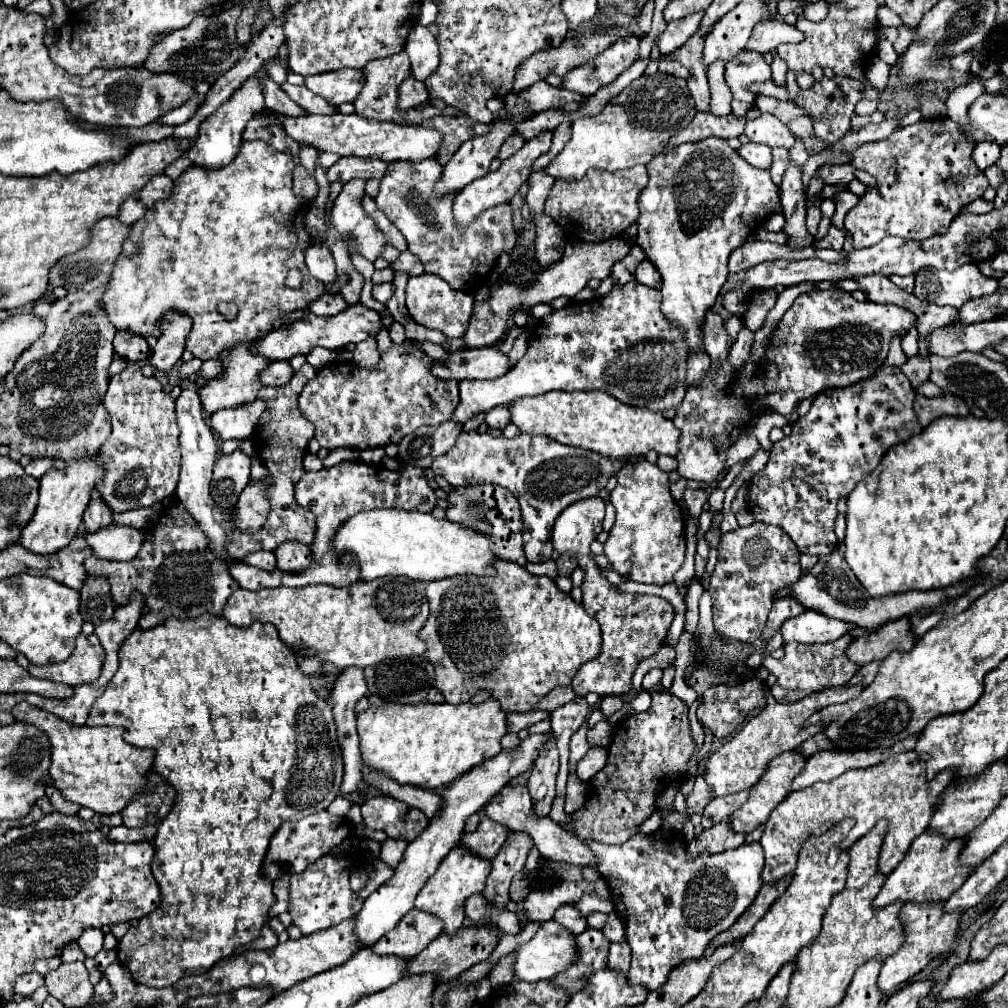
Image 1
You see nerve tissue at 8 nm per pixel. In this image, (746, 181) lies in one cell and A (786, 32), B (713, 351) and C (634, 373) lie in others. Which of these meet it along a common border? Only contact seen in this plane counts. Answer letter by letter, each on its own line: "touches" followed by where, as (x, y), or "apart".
A: apart
B: touches (703, 328)
C: touches (670, 323)

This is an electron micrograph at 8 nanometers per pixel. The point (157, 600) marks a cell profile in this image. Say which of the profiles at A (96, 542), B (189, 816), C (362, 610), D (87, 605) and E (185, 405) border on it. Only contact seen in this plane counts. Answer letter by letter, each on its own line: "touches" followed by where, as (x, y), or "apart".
A: touches (121, 560)
B: touches (179, 618)
C: touches (227, 600)
D: touches (107, 583)
E: touches (203, 531)

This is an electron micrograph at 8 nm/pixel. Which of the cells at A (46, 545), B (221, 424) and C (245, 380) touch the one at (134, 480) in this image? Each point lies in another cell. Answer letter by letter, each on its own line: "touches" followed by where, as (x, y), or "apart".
A: touches (103, 467)
B: apart
C: apart

